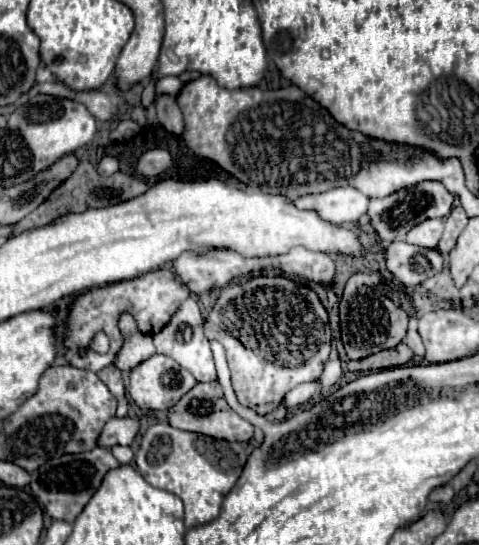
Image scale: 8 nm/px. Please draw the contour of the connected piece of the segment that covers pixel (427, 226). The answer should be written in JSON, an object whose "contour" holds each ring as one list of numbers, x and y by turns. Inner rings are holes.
{"contour":[[426,219,408,231,406,241,418,247,436,247,440,241,442,229,444,229,442,219]]}

